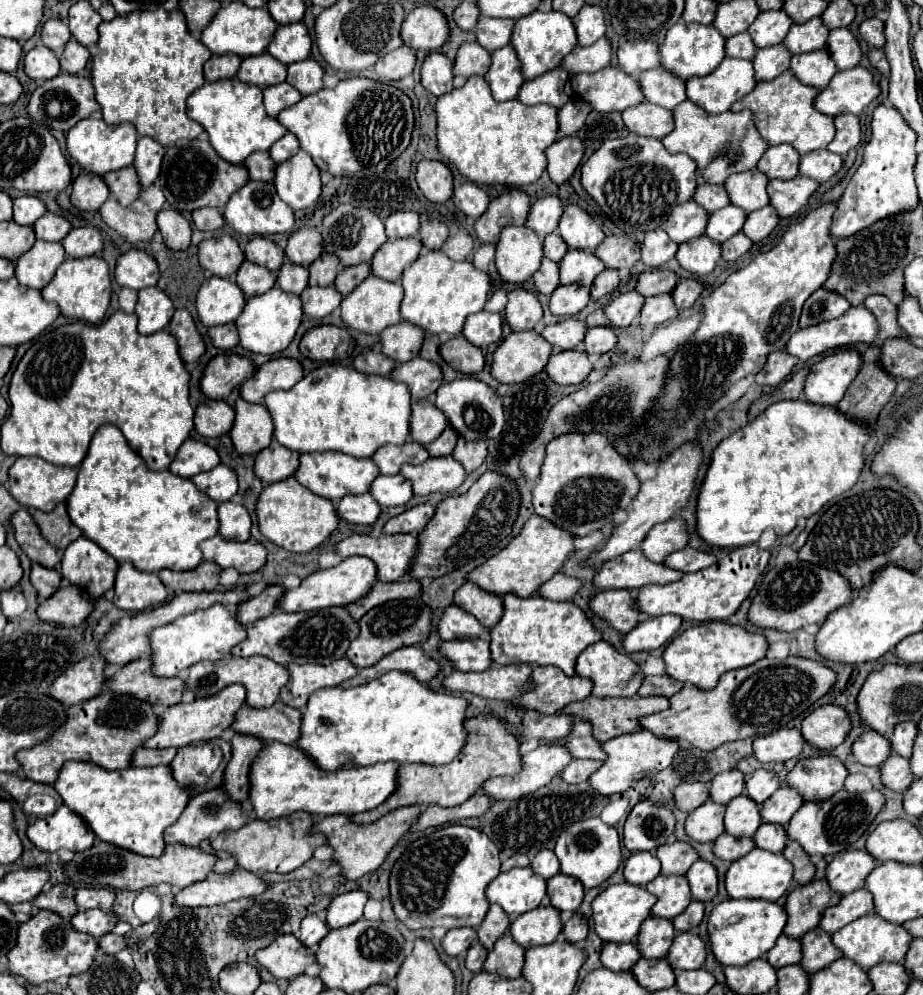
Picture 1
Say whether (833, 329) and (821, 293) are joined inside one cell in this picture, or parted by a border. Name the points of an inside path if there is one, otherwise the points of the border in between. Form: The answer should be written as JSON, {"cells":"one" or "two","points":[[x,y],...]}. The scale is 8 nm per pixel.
{"cells":"two","points":[[799,327],[812,327],[816,324],[821,324],[825,321],[833,320],[834,318],[839,318],[840,316],[843,316],[851,308],[851,306]]}

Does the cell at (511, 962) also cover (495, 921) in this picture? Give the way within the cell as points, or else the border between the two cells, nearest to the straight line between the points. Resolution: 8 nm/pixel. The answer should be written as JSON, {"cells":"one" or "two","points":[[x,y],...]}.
{"cells":"two","points":[[488,951],[492,950],[494,944],[496,943],[496,940],[499,940],[505,933],[508,932]]}

